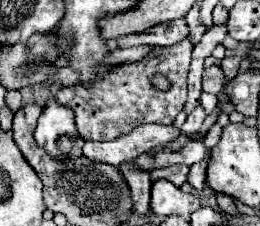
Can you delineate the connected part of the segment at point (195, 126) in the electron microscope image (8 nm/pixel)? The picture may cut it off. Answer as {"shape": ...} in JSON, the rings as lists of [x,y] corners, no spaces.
{"shape":[[[197,106],[193,112],[189,112],[187,122],[183,124],[181,130],[183,130],[185,134],[193,134],[193,132],[197,132],[197,130],[201,128],[203,120],[205,120],[205,110],[203,110],[203,106]]]}

